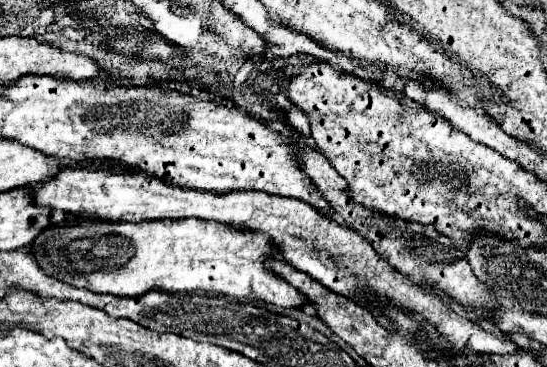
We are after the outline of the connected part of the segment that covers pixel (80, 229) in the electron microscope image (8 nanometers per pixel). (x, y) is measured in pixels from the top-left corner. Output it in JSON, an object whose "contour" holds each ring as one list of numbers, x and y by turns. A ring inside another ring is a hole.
{"contour":[[183,219,143,223,83,221,73,227,51,225,45,233,33,243,35,259,37,263,45,263,45,273,93,293,111,293,119,297,137,297,149,289,167,293,217,293,237,301,271,303,281,309,301,309,303,305,311,303,283,277,265,267,267,259,279,257,279,249,267,235,255,233,253,229,229,229,229,225,219,225,215,221]]}

